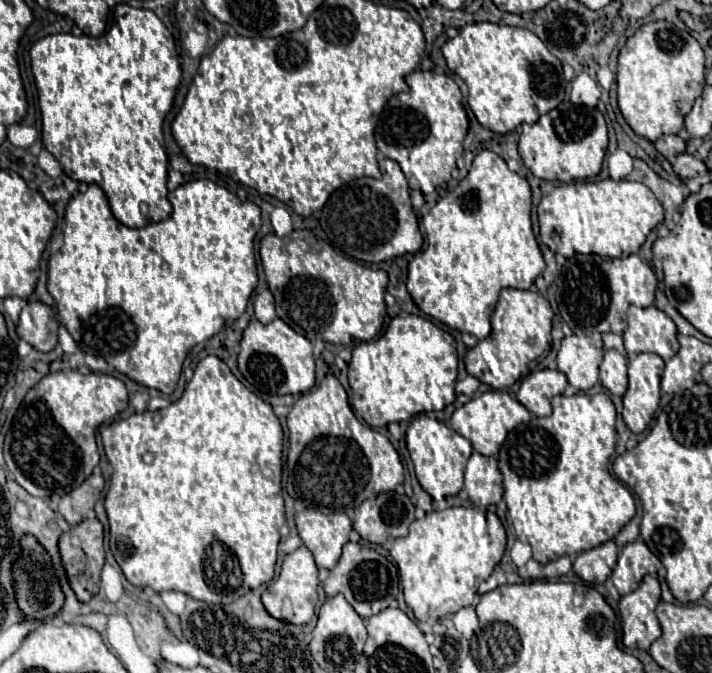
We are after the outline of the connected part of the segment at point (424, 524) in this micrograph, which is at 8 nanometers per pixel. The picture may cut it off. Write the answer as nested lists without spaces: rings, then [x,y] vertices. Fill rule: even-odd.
[[[450,507],[414,519],[410,533],[394,541],[390,555],[400,569],[406,605],[418,621],[456,613],[474,603],[478,585],[490,577],[506,549],[506,533],[494,513],[473,507]]]

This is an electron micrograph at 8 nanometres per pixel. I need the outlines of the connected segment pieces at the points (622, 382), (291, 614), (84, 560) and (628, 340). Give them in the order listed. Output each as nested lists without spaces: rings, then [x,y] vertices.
[[[608,349],[604,353],[604,359],[600,363],[600,381],[602,385],[612,391],[614,395],[624,395],[628,389],[628,377],[626,377],[626,357],[622,357],[618,351]]]
[[[300,547],[294,553],[288,553],[284,557],[280,575],[276,581],[272,581],[266,587],[262,601],[270,615],[290,621],[294,625],[304,625],[314,617],[314,605],[318,601],[318,569],[316,569],[312,551],[308,547]]]
[[[96,517],[84,519],[68,533],[62,533],[58,545],[60,545],[62,561],[64,561],[72,589],[76,591],[80,601],[84,601],[84,603],[90,601],[100,589],[100,571],[104,565],[104,527],[102,527],[102,523]]]
[[[630,307],[624,331],[624,347],[634,353],[656,353],[664,361],[678,353],[678,331],[674,321],[656,307]]]

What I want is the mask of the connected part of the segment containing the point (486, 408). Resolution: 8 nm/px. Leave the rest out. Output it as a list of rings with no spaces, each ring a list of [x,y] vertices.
[[[493,390],[486,391],[478,397],[470,399],[462,407],[458,407],[452,413],[450,427],[456,433],[460,433],[462,437],[466,437],[472,443],[474,451],[488,455],[488,457],[498,457],[500,445],[504,443],[506,435],[524,421],[530,421],[530,411],[518,399],[510,397],[506,391]]]

